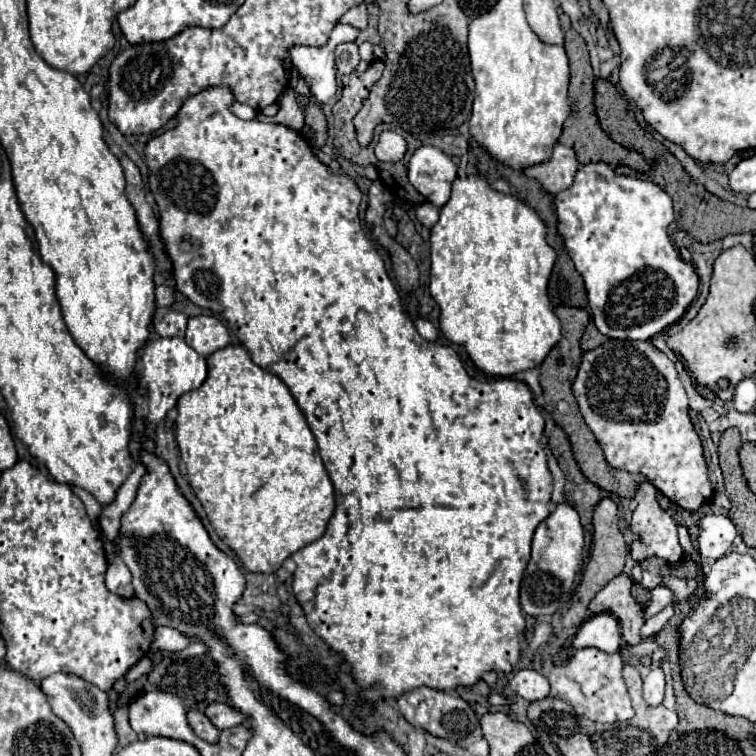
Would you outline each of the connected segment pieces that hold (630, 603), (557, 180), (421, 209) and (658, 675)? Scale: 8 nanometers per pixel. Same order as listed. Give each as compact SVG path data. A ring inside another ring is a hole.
M618 574L616 578L612 578L590 602L590 612L600 614L600 612L612 612L622 626L622 638L626 640L626 644L636 646L640 642L648 642L654 640L654 636L650 638L642 638L640 636L640 628L644 626L646 618L644 618L644 606L638 604L632 594L632 580L626 574Z
M556 144L550 160L524 168L524 174L528 178L536 178L550 194L558 194L560 190L566 190L572 186L576 170L578 170L578 162L576 162L574 150L568 146Z
M426 201L415 207L415 215L421 225L431 228L439 219L439 209Z
M656 666L644 678L644 700L650 706L658 706L662 704L662 698L664 698L664 672L660 666Z

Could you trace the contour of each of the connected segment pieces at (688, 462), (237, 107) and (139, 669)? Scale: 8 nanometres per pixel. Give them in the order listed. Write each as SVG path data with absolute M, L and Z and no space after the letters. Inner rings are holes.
M608 340L602 346L584 352L578 376L572 384L572 394L578 400L580 412L596 436L604 458L612 468L626 472L644 474L648 482L660 490L668 500L676 502L680 508L690 512L708 504L714 496L714 488L708 480L708 468L702 454L702 442L690 422L688 396L678 380L674 364L654 348L650 342L632 342L632 340Z
M234 102L234 104L232 104L232 112L234 112L238 118L242 118L242 120L254 120L256 114L258 114L254 108L250 108L250 106L246 106L246 104L240 104L240 102Z
M144 656L130 668L130 672L126 674L126 680L128 680L128 682L134 682L136 678L146 676L148 672L152 672L152 662L148 656Z

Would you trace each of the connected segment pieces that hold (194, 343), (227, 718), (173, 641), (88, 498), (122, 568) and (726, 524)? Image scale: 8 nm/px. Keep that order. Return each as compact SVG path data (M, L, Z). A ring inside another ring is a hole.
M194 316L188 318L186 338L184 338L198 354L210 356L212 352L230 344L230 334L226 326L214 316Z
M214 702L214 704L208 704L204 714L208 716L208 720L218 728L218 730L226 730L226 728L232 728L232 726L238 726L238 724L244 724L246 722L246 716L232 710L232 706L228 706L226 702Z
M156 628L150 652L178 652L184 650L190 642L190 638L184 638L172 628Z
M70 484L70 488L72 488L72 490L74 490L74 494L84 502L84 506L86 506L86 510L88 510L88 514L90 514L92 522L96 522L96 518L98 518L98 514L100 514L100 510L102 510L102 506L98 504L98 500L96 500L88 490L84 490L84 488L78 488L78 486L74 486L74 484Z
M118 550L114 554L114 560L106 572L106 588L116 594L116 596L122 596L122 598L132 598L132 592L134 592L134 586L132 586L132 574L130 570L126 568L126 564L120 560L118 556Z
M706 514L698 520L700 536L698 536L698 550L702 558L718 560L724 552L732 546L734 538L738 536L732 520L728 516Z

